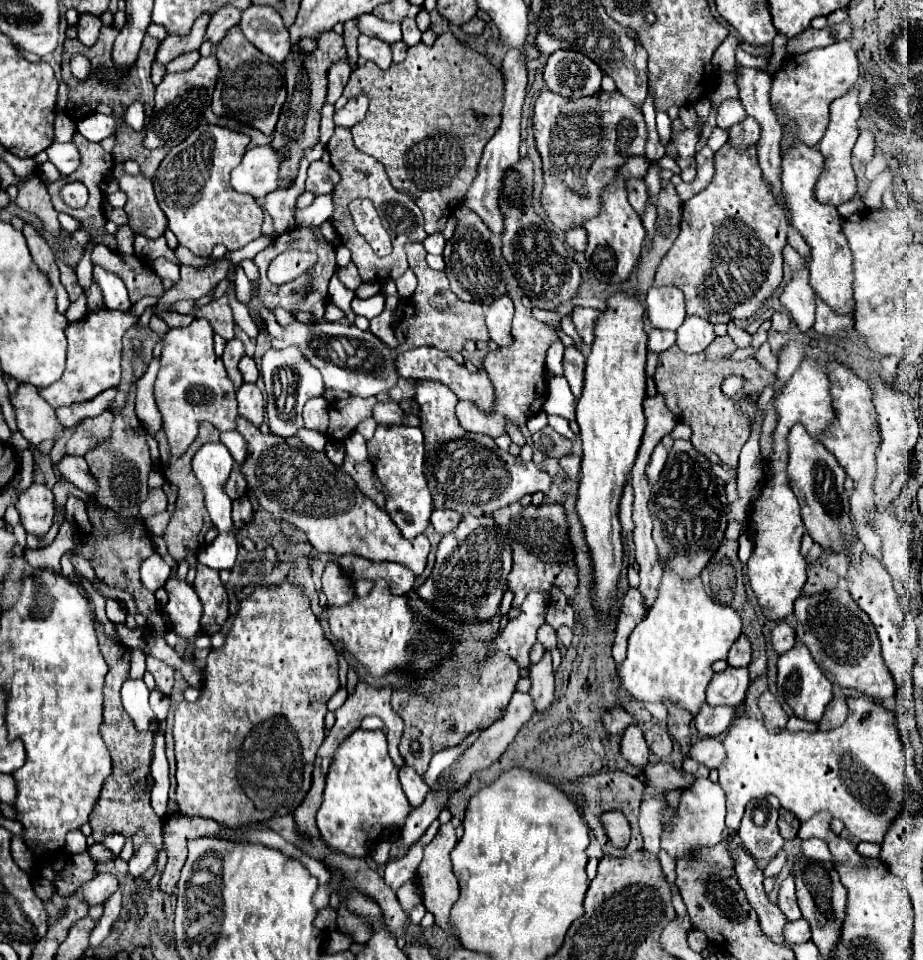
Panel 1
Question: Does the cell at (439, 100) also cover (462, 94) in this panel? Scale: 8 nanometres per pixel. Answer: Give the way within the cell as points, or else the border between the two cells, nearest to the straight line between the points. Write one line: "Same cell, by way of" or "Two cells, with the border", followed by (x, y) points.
Same cell, by way of (450, 93)

